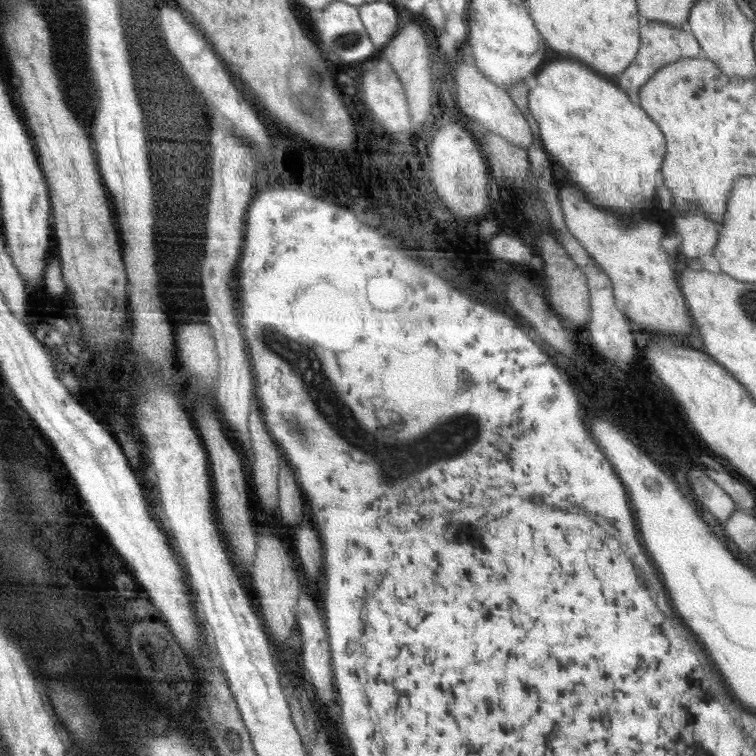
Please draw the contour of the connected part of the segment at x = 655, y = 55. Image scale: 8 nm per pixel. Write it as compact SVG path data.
M646 19L640 28L640 42L638 56L633 60L633 64L616 76L618 84L622 86L627 93L640 93L642 85L649 82L649 78L666 65L672 65L673 62L680 61L682 57L698 57L703 56L701 43L697 41L697 37L690 31L688 27L678 28L663 22L656 22Z

